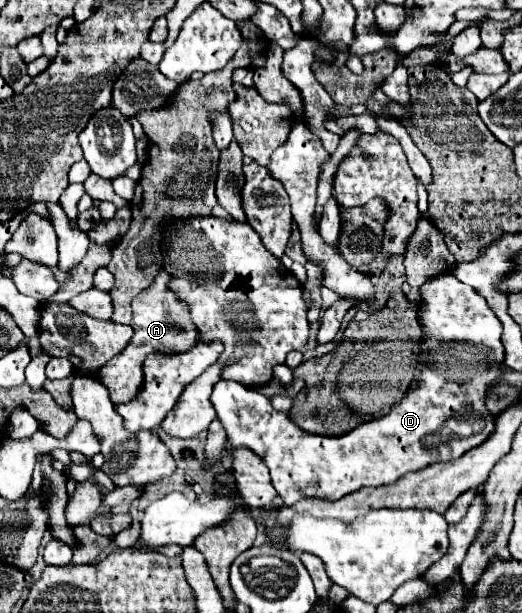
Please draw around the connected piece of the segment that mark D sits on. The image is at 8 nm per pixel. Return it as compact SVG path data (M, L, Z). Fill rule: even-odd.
M425 363L415 373L415 385L417 385L415 391L405 395L387 415L383 415L375 421L363 423L363 425L355 427L353 431L339 435L339 437L313 435L313 433L303 431L289 419L289 413L275 411L269 397L255 393L251 389L245 389L241 383L234 380L219 380L219 383L216 383L213 388L211 399L215 405L217 417L229 435L227 437L229 445L245 445L255 455L259 455L263 459L263 463L269 467L271 481L273 481L277 495L283 499L283 503L287 507L291 507L295 501L299 501L303 497L339 499L339 497L343 497L351 491L357 491L361 487L389 485L405 473L425 469L431 463L445 463L445 461L457 459L463 453L467 453L469 449L475 449L477 445L487 441L489 435L495 431L495 427L493 427L495 417L487 411L485 401L477 399L477 395L485 397L489 391L489 385L497 385L499 379L501 379L501 371L497 371L497 367L493 367L493 371L489 371L489 375L473 375L473 379L469 379L469 383L451 383L451 379L445 379L445 375L441 375L441 371L437 371L437 367L433 367L433 363ZM447 385L453 385L453 387L475 385L475 387L447 393Z

